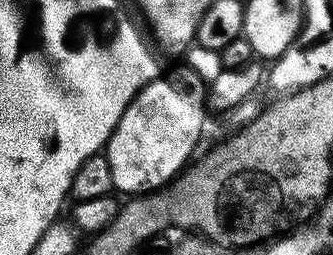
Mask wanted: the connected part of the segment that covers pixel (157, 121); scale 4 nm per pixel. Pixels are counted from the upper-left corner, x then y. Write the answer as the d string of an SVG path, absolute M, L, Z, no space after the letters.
M179 67L168 73L158 76L155 81L149 81L130 100L124 115L120 115L120 123L116 123L112 135L106 140L104 152L108 159L108 167L112 169L112 183L119 194L122 192L130 193L126 195L146 195L169 186L195 156L194 147L200 137L206 115L208 116L208 85L200 79L200 75L196 75L196 71L185 67Z

